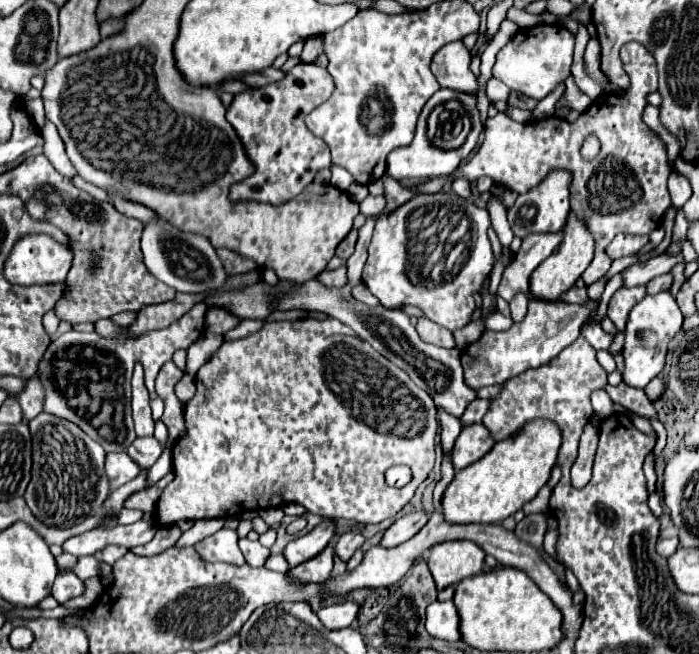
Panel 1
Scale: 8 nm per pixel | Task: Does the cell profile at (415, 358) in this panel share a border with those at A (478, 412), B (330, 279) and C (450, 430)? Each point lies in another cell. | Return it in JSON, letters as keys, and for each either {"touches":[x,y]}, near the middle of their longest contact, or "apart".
{"A":{"touches":[467,407]},"B":{"touches":[328,285]},"C":{"touches":[449,414]}}

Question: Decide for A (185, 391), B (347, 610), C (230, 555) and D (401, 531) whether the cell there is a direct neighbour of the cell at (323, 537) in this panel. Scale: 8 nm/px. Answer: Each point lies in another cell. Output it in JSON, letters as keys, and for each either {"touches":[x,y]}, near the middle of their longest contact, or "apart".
{"A":"apart","B":"apart","C":"apart","D":"apart"}

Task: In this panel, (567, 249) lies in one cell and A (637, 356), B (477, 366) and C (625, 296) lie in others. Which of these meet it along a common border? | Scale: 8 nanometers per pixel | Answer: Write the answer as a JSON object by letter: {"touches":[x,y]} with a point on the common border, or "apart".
{"A":"apart","B":{"touches":[546,300]},"C":"apart"}

